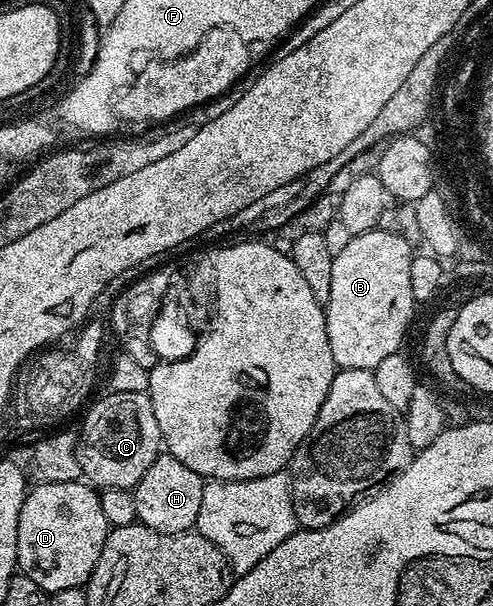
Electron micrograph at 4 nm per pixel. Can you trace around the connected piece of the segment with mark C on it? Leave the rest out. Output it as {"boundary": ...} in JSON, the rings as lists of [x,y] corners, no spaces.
{"boundary":[[[110,391],[109,396],[102,400],[97,400],[89,408],[89,413],[85,416],[85,421],[79,427],[77,438],[77,453],[79,454],[79,466],[81,475],[94,488],[128,488],[132,489],[147,474],[147,466],[155,462],[155,458],[163,451],[161,442],[161,431],[159,422],[155,422],[155,409],[151,406],[151,398],[148,392],[139,394],[119,394]]]}

